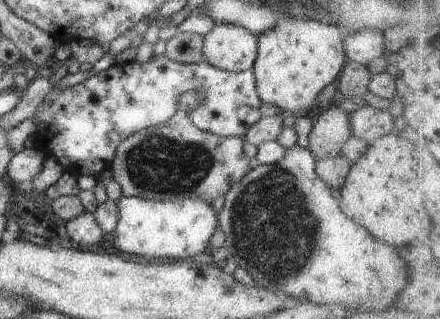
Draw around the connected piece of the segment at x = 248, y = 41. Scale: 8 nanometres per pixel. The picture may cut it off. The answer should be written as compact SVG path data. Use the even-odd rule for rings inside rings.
M217 22L204 36L203 52L206 61L217 68L248 71L258 55L258 36L245 27Z

